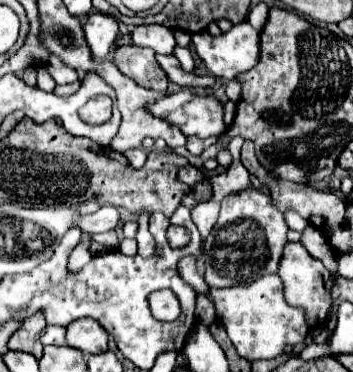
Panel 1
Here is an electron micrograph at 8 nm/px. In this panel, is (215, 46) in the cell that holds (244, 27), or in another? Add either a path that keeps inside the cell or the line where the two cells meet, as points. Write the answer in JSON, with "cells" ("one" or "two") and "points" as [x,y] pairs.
{"cells":"one","points":[[231,41]]}

